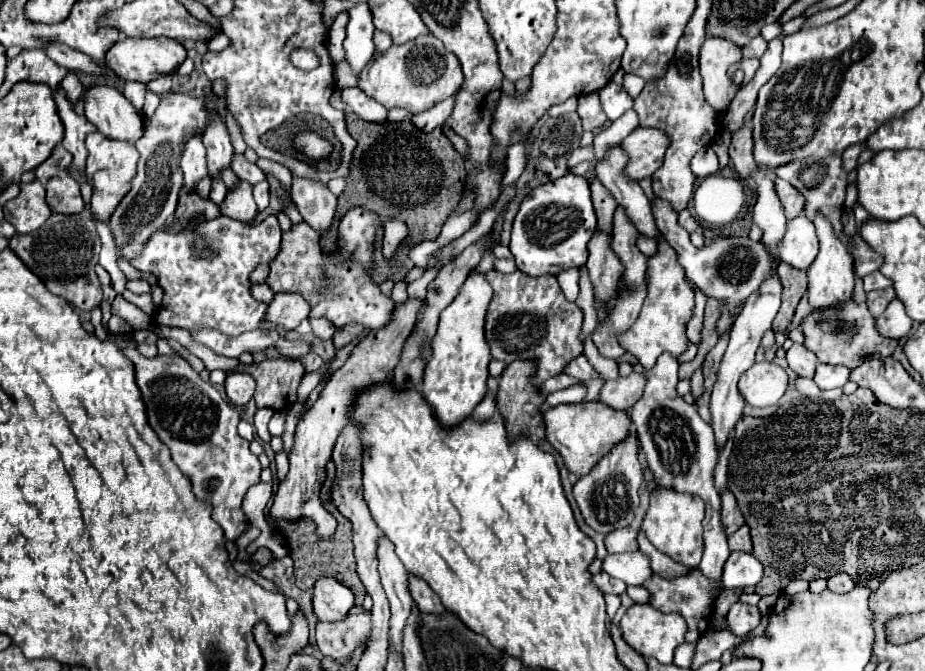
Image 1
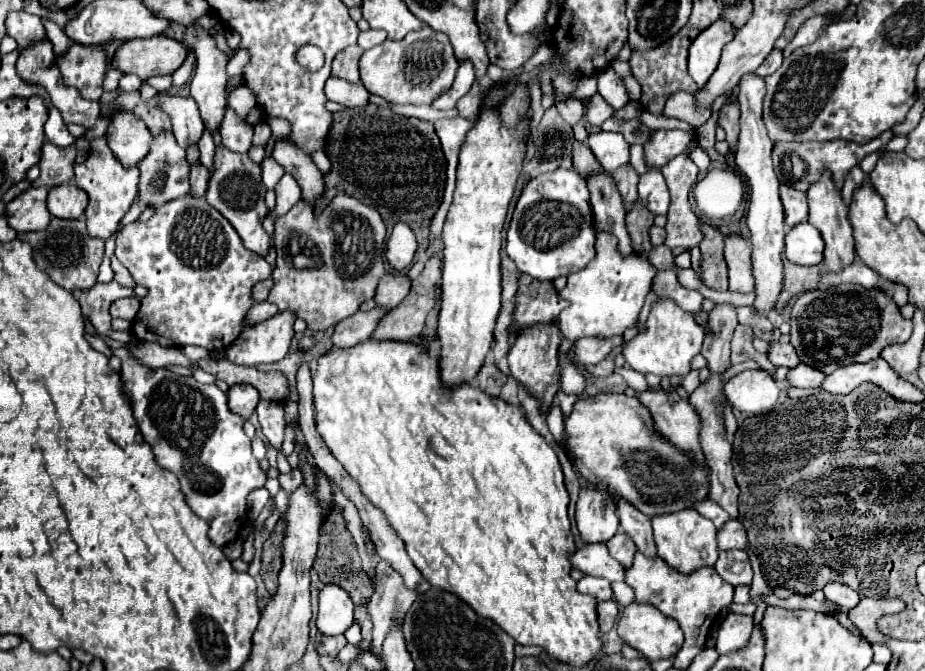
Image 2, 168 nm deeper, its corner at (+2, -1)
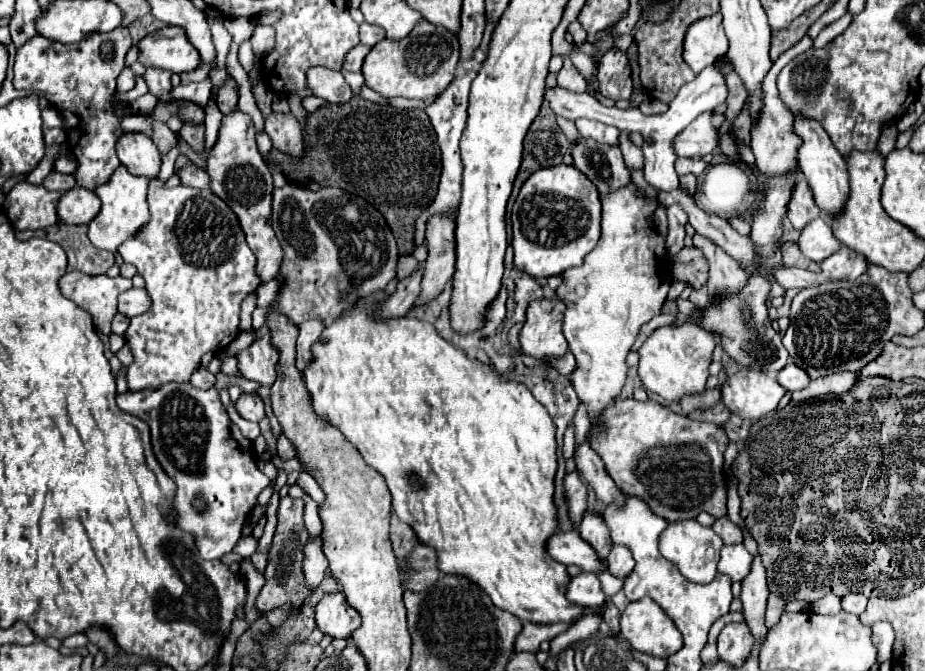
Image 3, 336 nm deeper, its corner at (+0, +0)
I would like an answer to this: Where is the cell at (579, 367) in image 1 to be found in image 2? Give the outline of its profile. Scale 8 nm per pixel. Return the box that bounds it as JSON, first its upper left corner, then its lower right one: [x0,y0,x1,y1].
[555,390,578,417]

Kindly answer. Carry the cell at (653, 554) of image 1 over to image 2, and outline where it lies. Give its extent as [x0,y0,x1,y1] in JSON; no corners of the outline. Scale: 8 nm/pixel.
[616,496,656,558]

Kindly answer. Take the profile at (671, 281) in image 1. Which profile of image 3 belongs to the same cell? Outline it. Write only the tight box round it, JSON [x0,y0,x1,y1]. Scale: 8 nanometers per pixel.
[638,323,716,401]

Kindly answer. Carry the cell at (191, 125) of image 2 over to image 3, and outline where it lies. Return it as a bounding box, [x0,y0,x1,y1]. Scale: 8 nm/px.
[142,67,172,101]

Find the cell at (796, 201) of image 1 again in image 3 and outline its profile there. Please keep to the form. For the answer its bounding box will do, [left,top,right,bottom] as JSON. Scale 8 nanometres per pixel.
[788,177,820,231]

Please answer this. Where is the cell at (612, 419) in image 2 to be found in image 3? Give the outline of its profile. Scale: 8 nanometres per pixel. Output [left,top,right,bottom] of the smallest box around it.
[592,399,728,521]

